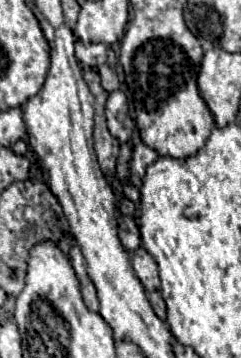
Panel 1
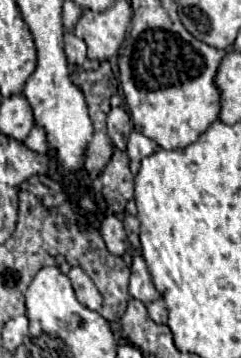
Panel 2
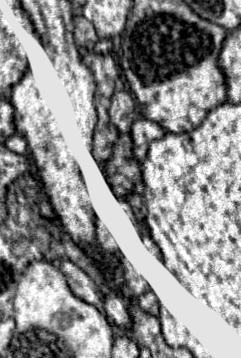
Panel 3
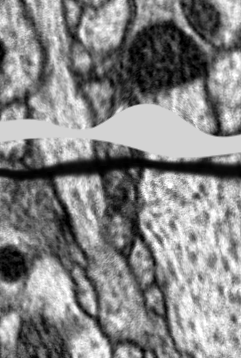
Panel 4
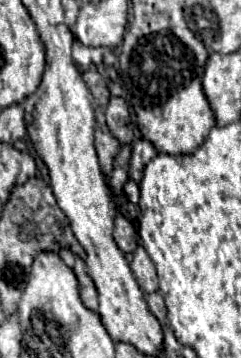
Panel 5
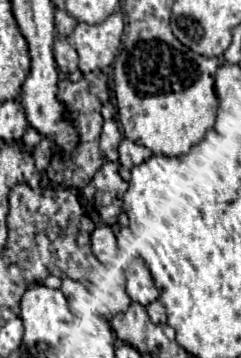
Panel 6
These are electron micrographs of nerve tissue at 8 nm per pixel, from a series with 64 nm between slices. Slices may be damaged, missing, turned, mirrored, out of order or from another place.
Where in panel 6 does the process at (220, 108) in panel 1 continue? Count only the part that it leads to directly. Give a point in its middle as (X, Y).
(238, 96)

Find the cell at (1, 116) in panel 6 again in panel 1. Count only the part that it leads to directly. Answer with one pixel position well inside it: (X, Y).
(9, 127)

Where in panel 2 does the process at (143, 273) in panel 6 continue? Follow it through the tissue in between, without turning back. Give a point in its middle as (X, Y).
(141, 288)

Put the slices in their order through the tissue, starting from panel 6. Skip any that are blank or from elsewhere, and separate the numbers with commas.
6, 2, 3, 4, 5, 1

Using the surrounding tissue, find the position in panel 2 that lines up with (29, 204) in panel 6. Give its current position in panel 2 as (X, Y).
(36, 196)

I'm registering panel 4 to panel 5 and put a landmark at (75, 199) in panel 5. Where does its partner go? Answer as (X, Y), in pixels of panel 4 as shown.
(73, 190)

